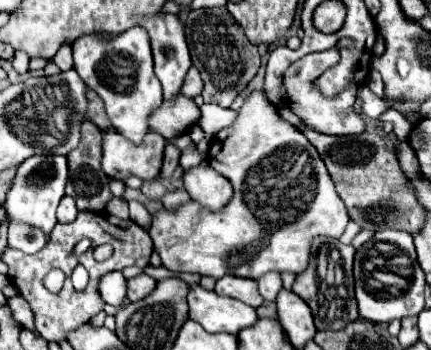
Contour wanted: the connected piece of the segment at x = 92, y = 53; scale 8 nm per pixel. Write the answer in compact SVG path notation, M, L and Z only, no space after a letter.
M132 27L112 37L82 35L72 43L74 69L84 83L96 91L106 107L114 129L134 145L142 143L150 131L148 117L162 105L162 87L154 75L154 59L150 37L144 27Z

